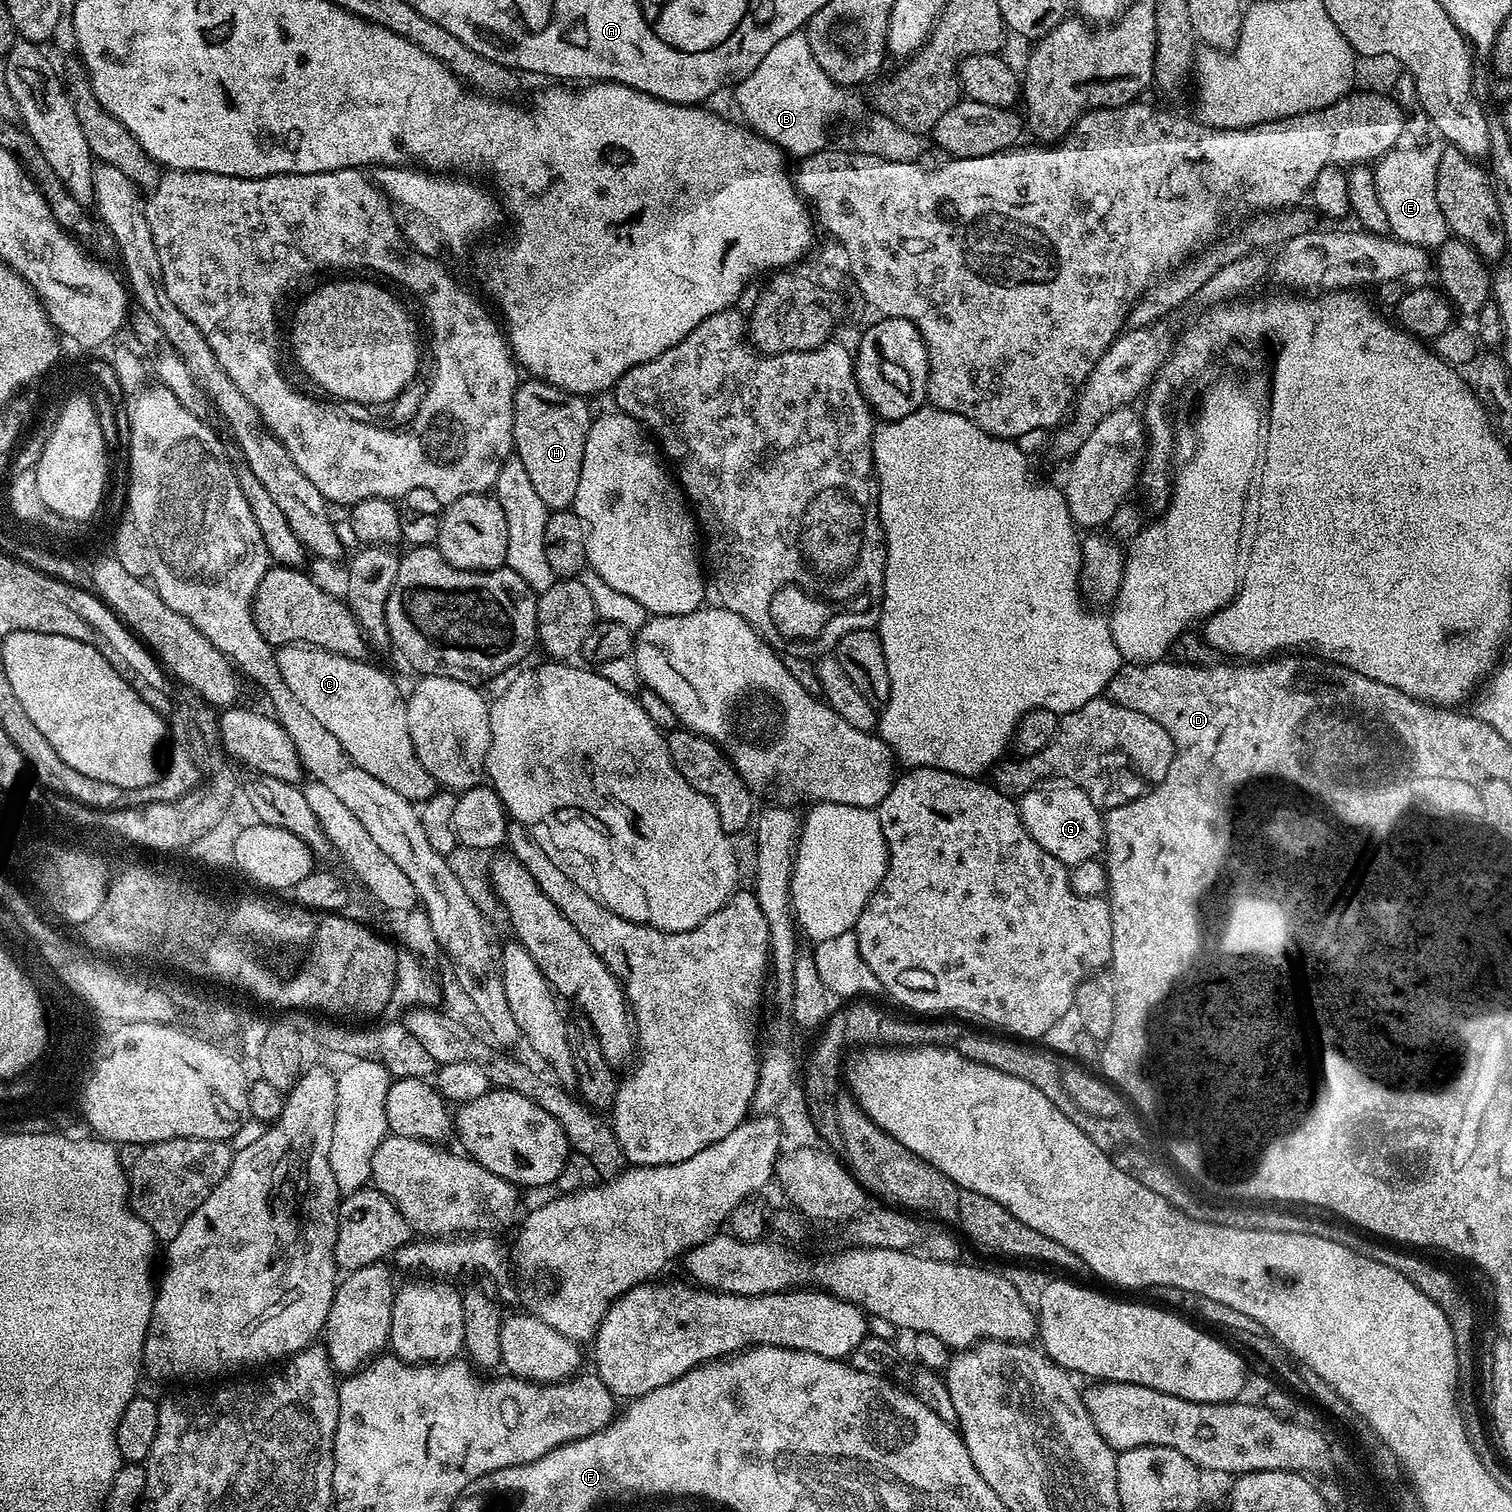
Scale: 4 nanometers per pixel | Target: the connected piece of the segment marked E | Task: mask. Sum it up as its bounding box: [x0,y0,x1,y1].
[1375,142,1449,249]

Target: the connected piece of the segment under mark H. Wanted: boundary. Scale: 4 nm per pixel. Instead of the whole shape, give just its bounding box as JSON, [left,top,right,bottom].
[514,378,594,510]

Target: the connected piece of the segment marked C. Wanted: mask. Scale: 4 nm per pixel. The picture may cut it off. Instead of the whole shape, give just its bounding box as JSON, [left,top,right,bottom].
[276,644,437,802]

